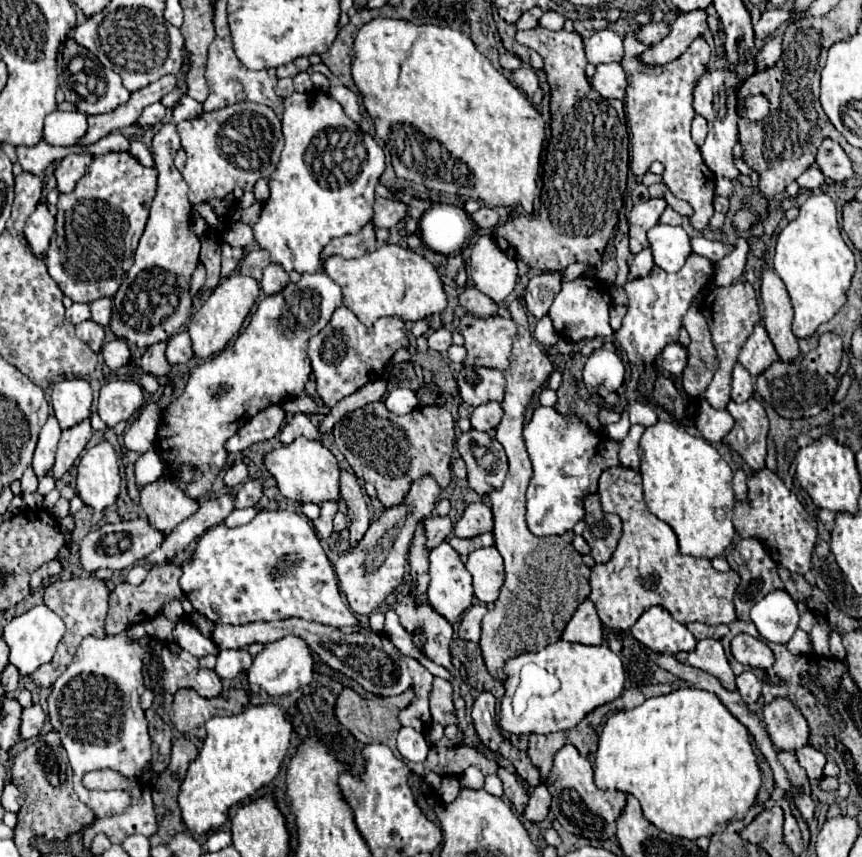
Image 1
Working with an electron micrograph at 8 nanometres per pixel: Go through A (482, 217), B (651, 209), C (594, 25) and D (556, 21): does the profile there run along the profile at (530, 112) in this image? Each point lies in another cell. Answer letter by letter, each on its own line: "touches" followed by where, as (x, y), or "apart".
A: touches (488, 206)
B: apart
C: apart
D: apart

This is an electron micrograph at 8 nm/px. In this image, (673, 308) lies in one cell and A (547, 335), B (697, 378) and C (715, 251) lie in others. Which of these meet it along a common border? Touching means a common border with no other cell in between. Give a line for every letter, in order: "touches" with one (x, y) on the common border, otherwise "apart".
A: apart
B: touches (684, 315)
C: touches (704, 257)

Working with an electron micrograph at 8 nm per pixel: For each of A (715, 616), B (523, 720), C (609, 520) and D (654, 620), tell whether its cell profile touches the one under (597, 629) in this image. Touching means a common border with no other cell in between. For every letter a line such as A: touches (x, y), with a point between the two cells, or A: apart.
A: touches (597, 612)
B: touches (582, 643)
C: apart
D: apart

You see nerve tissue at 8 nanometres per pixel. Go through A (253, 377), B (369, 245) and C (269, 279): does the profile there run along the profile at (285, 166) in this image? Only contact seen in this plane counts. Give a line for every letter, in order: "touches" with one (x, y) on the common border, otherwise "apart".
A: touches (311, 273)
B: touches (340, 237)
C: touches (280, 266)

